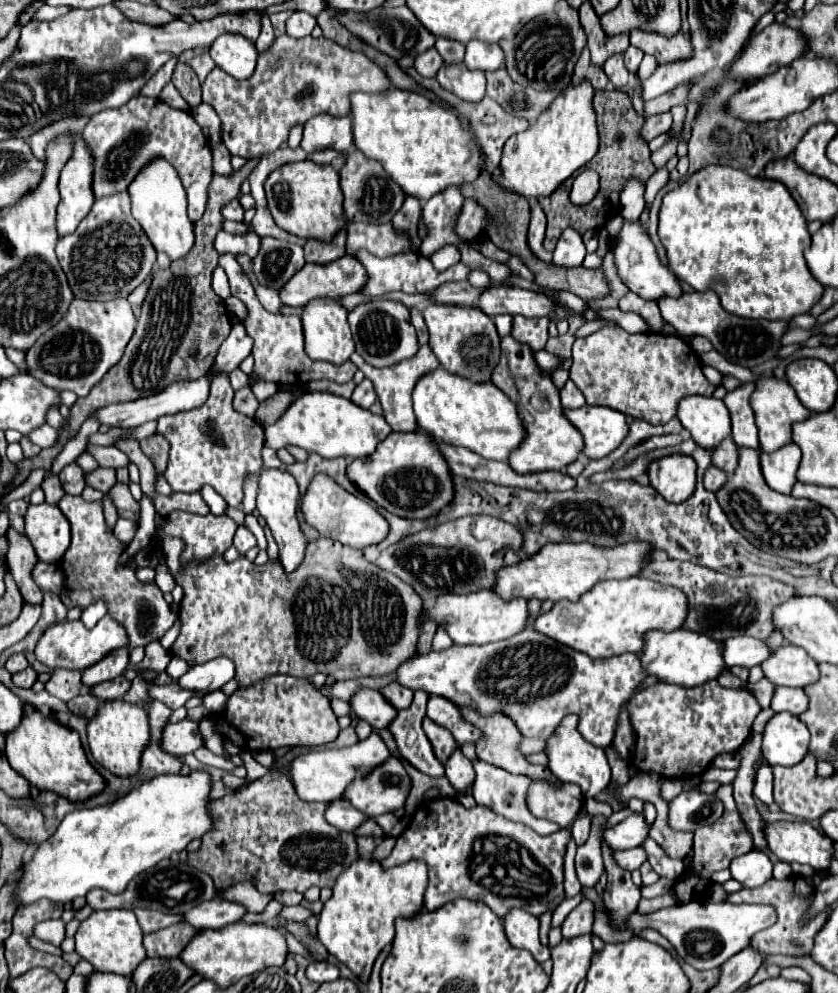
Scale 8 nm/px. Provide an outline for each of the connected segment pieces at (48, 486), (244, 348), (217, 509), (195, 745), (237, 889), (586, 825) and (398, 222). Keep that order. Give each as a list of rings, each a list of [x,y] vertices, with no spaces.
[[[47,475],[45,477],[45,481],[43,481],[43,491],[45,491],[45,499],[47,499],[47,503],[51,503],[51,505],[57,505],[59,501],[61,501],[61,497],[65,495],[65,491],[63,491],[63,487],[61,487],[61,481],[55,477],[55,475]]]
[[[235,323],[233,329],[231,329],[231,335],[223,341],[223,345],[221,345],[219,353],[217,353],[215,369],[231,373],[251,353],[251,349],[253,349],[253,341],[247,335],[243,323]]]
[[[203,487],[201,489],[201,497],[205,499],[205,503],[209,505],[209,509],[211,509],[213,515],[223,515],[227,511],[227,503],[211,487]]]
[[[183,719],[179,723],[171,723],[163,733],[163,749],[177,757],[187,753],[195,753],[203,747],[203,735],[199,731],[199,723],[191,719]]]
[[[249,881],[237,883],[237,885],[221,891],[219,895],[221,895],[221,897],[229,897],[229,899],[235,899],[235,897],[237,897],[237,901],[243,903],[251,913],[263,913],[265,907],[267,907],[267,903],[273,899],[273,895],[259,893],[259,891],[255,889],[255,885],[249,883]]]
[[[585,815],[585,817],[577,819],[575,825],[573,825],[573,831],[571,831],[575,843],[577,845],[583,845],[587,841],[587,837],[589,837],[589,831],[591,831],[591,817]]]
[[[407,197],[403,207],[401,207],[401,215],[393,217],[393,227],[399,233],[411,235],[411,243],[415,247],[415,253],[419,251],[419,245],[421,245],[421,239],[417,235],[419,219],[421,219],[421,201],[417,201],[415,197]]]

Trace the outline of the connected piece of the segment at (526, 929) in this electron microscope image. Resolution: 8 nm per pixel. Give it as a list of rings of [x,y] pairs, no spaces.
[[[511,909],[511,913],[503,919],[507,939],[513,947],[529,951],[537,963],[549,959],[551,951],[539,941],[539,919],[523,909]]]

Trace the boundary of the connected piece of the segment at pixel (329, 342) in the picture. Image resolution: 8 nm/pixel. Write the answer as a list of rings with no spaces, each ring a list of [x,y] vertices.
[[[311,299],[303,307],[303,331],[305,331],[305,351],[311,359],[329,361],[335,365],[345,363],[355,351],[355,341],[347,325],[347,309],[337,299]]]

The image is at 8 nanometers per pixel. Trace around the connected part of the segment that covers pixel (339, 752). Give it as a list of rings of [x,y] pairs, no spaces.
[[[373,731],[365,741],[359,741],[351,747],[343,747],[343,749],[313,749],[307,751],[299,757],[295,757],[291,761],[291,781],[295,785],[297,795],[303,801],[335,801],[343,795],[343,791],[347,789],[347,785],[351,785],[351,781],[361,775],[367,777],[367,773],[371,773],[371,769],[379,767],[383,761],[387,761],[391,757],[389,749],[385,747],[383,739]]]

